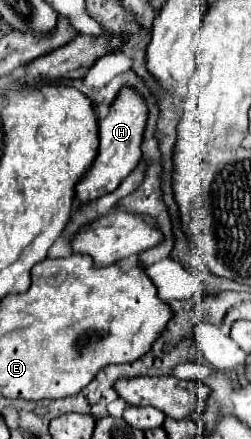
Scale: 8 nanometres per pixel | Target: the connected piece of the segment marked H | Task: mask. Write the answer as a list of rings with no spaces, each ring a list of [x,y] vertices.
[[[124,85],[112,103],[108,115],[100,121],[100,147],[98,155],[86,173],[86,177],[76,185],[76,205],[88,199],[96,199],[100,195],[112,193],[122,179],[126,179],[134,167],[138,165],[142,157],[142,141],[144,141],[144,129],[148,119],[148,105],[146,99],[140,95],[138,89]]]

